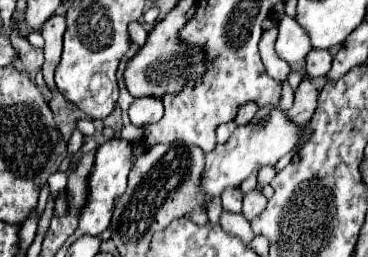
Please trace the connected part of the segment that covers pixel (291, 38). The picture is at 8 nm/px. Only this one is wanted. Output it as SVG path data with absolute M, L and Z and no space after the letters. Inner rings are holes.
M285 16L279 22L279 38L275 50L285 62L299 62L309 54L311 40L307 38L307 32L299 28L299 22L295 18Z

